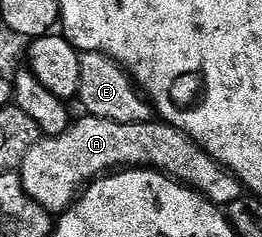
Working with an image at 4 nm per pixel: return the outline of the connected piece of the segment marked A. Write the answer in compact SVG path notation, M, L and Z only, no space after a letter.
M91 118L71 121L62 134L39 137L28 156L24 156L20 177L24 192L36 204L40 204L51 215L61 215L63 210L73 206L80 191L96 178L123 168L149 168L158 170L184 185L198 190L215 206L225 208L232 200L243 197L244 187L233 172L221 166L215 158L208 156L184 132L161 120L116 124L116 120Z

